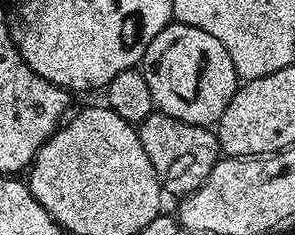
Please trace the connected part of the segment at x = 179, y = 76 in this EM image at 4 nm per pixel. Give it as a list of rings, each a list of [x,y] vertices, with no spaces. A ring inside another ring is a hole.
[[[178,21],[168,23],[157,37],[153,37],[153,41],[149,41],[141,70],[160,112],[177,121],[205,128],[218,124],[221,113],[225,113],[229,101],[233,101],[241,86],[239,74],[225,45],[221,45],[217,37],[205,33],[205,29]]]

